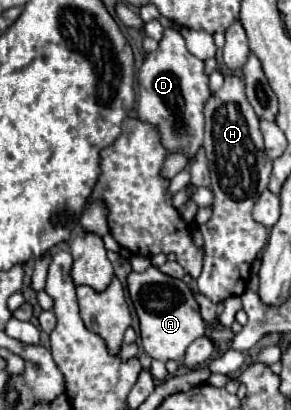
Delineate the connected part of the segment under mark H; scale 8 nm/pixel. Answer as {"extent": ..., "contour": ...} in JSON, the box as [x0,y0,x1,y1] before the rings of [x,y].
{"extent":[197,74,271,304],"contour":[[[227,74],[221,90],[217,90],[205,104],[203,148],[209,160],[215,202],[213,216],[201,226],[205,262],[203,272],[197,278],[197,292],[207,296],[213,304],[219,304],[231,296],[241,296],[247,290],[251,264],[267,244],[267,228],[253,220],[251,210],[261,192],[267,190],[271,158],[265,154],[259,118],[243,92],[243,80],[235,74]]]}

